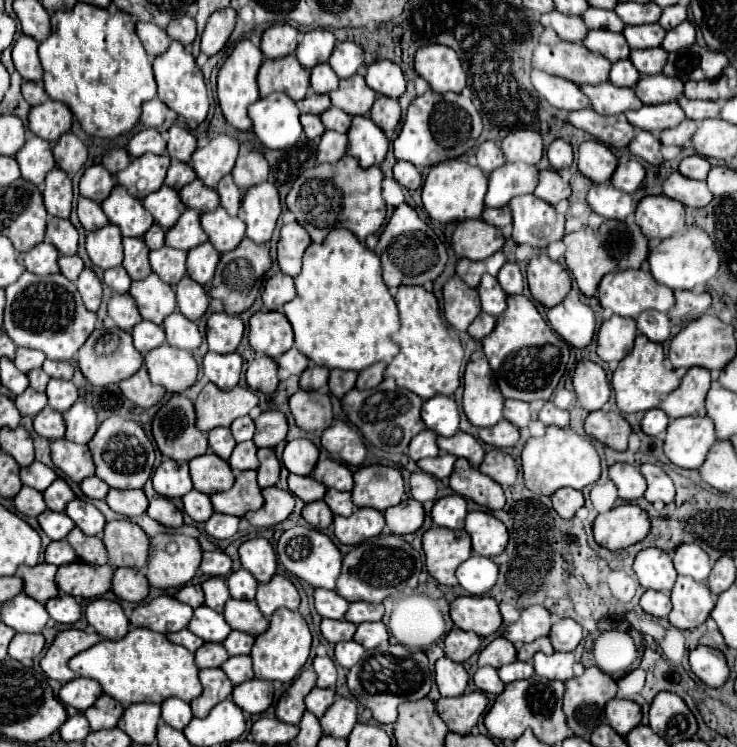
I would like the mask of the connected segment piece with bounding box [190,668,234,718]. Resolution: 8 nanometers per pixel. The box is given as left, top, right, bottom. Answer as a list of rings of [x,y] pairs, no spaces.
[[[208,668],[200,670],[200,682],[204,686],[202,696],[190,702],[192,712],[196,718],[206,718],[208,712],[222,700],[226,700],[232,694],[234,684],[228,680],[228,676],[220,668]]]

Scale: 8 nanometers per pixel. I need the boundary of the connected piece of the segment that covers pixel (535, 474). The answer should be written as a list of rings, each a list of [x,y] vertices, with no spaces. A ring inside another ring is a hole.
[[[548,426],[542,438],[530,438],[522,450],[522,474],[524,484],[534,494],[554,494],[556,490],[570,486],[582,490],[588,484],[594,484],[600,478],[600,458],[594,444],[588,438],[578,436],[570,428]]]

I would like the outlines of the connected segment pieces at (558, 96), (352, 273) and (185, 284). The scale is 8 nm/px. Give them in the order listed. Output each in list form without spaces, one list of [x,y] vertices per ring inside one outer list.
[[[534,70],[532,84],[538,90],[538,94],[542,94],[548,100],[548,104],[552,104],[554,108],[568,110],[568,112],[590,108],[588,96],[574,82],[568,82],[564,78],[558,78],[558,76],[540,72],[540,70]]]
[[[334,228],[320,244],[310,244],[304,252],[302,272],[296,278],[296,298],[284,306],[284,314],[294,328],[294,346],[308,356],[314,364],[340,370],[364,370],[374,362],[390,362],[398,352],[398,344],[390,340],[390,334],[398,330],[398,308],[380,276],[378,256],[366,248],[346,228]]]
[[[186,276],[176,284],[176,300],[178,300],[180,312],[188,320],[198,320],[198,318],[204,316],[210,298],[198,282],[194,282],[192,278]]]

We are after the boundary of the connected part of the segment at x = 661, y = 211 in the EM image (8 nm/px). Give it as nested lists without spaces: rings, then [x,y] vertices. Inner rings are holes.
[[[644,196],[634,212],[634,222],[648,240],[666,240],[686,230],[686,206],[668,196]]]

